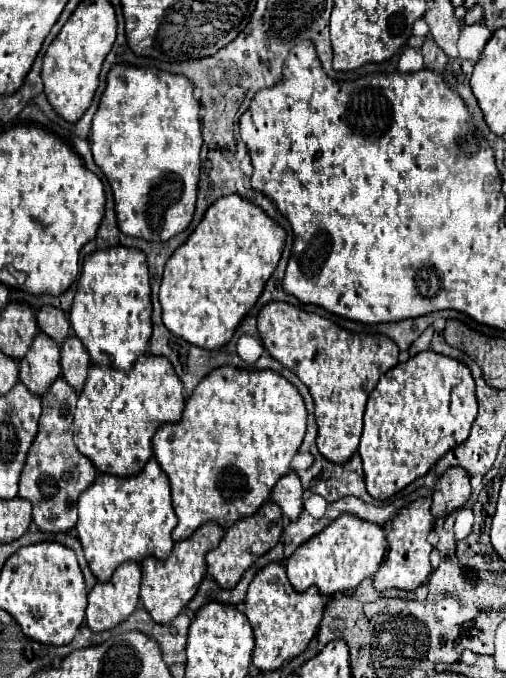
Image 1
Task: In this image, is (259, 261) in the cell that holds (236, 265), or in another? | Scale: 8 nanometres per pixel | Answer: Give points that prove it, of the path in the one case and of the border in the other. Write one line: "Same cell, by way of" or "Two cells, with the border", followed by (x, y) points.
Same cell, by way of (244, 261)

